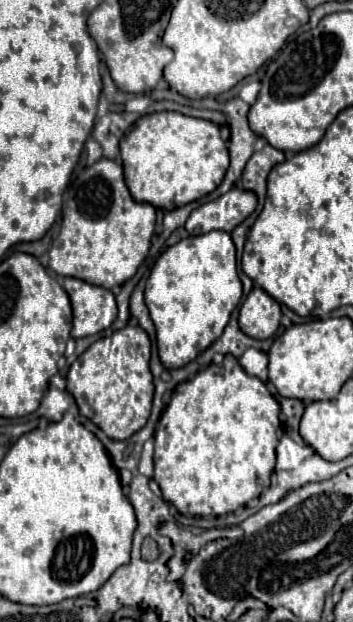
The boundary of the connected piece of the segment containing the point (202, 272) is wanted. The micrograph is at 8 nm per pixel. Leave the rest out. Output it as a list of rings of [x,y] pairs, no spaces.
[[[214,230],[202,236],[190,236],[164,250],[150,272],[144,292],[144,302],[156,326],[162,366],[176,370],[202,354],[220,338],[240,298],[242,282],[236,270],[236,248],[228,232]]]

